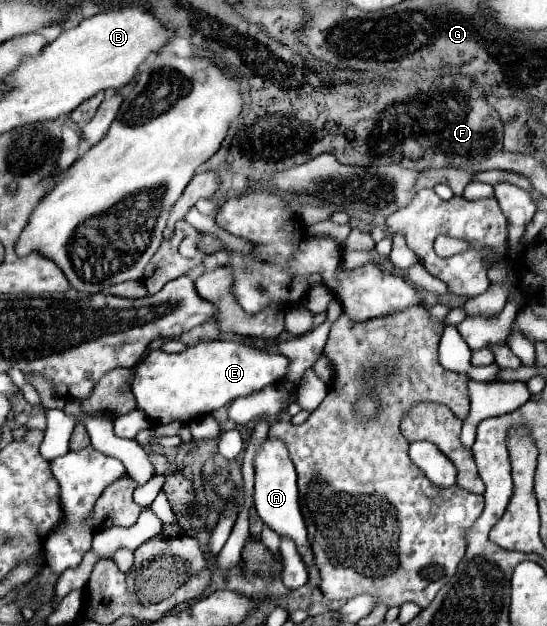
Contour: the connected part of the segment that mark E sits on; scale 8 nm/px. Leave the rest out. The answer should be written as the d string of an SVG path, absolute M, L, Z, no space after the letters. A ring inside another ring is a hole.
M230 340L198 342L178 354L150 350L134 368L136 376L132 382L132 392L138 400L138 408L144 410L152 422L170 424L178 420L188 424L194 418L216 412L236 398L280 382L286 368L288 358L278 352L266 352Z

